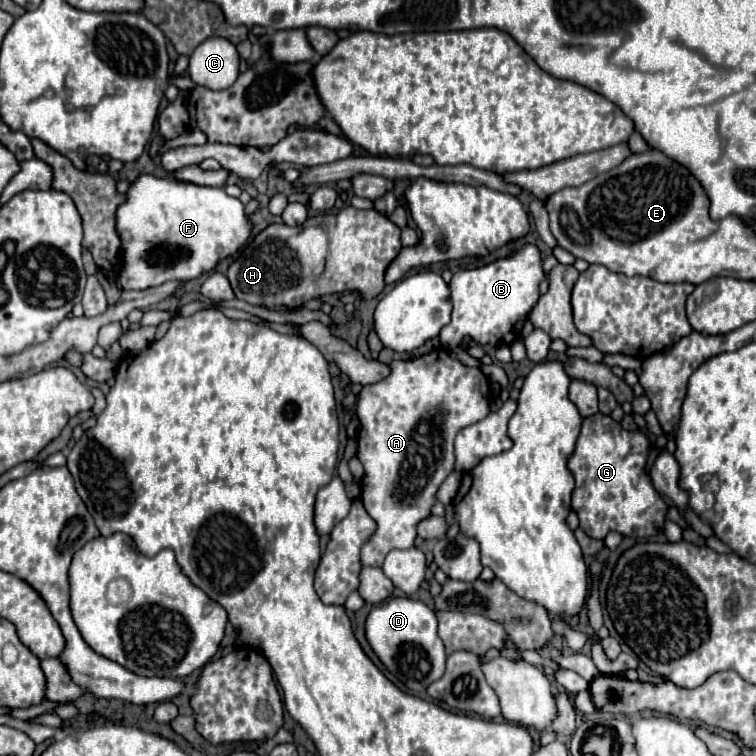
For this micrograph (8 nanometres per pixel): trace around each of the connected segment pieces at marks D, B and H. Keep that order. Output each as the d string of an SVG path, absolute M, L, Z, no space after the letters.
M393 597L367 615L367 641L381 663L413 693L423 693L445 673L445 647L437 635L435 611L409 597Z
M525 245L513 257L499 259L487 267L457 271L449 283L453 313L449 325L439 333L441 345L453 349L465 337L471 337L479 345L511 345L539 299L539 283L543 277L541 257L535 245Z
M345 207L339 211L339 215L325 215L321 227L327 235L325 269L321 275L309 273L309 269L305 271L305 265L299 261L297 251L289 245L289 239L297 235L299 229L275 223L263 229L249 243L249 247L245 245L239 257L231 263L227 277L235 297L251 305L263 305L267 309L279 305L299 309L305 301L313 297L343 291L359 291L363 299L375 299L385 287L383 275L387 265L401 249L399 227L375 209L363 211L355 207Z

